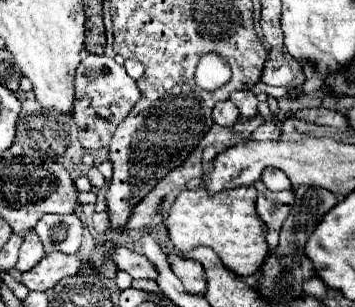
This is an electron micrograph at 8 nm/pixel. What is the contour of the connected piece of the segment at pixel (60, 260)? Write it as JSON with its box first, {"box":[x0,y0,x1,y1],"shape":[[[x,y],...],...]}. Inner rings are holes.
{"box":[20,253,82,291],"shape":[[[52,253],[46,255],[34,269],[22,273],[20,281],[28,287],[28,291],[48,291],[64,277],[76,275],[82,269],[82,263],[80,255],[66,257],[64,253]]]}

